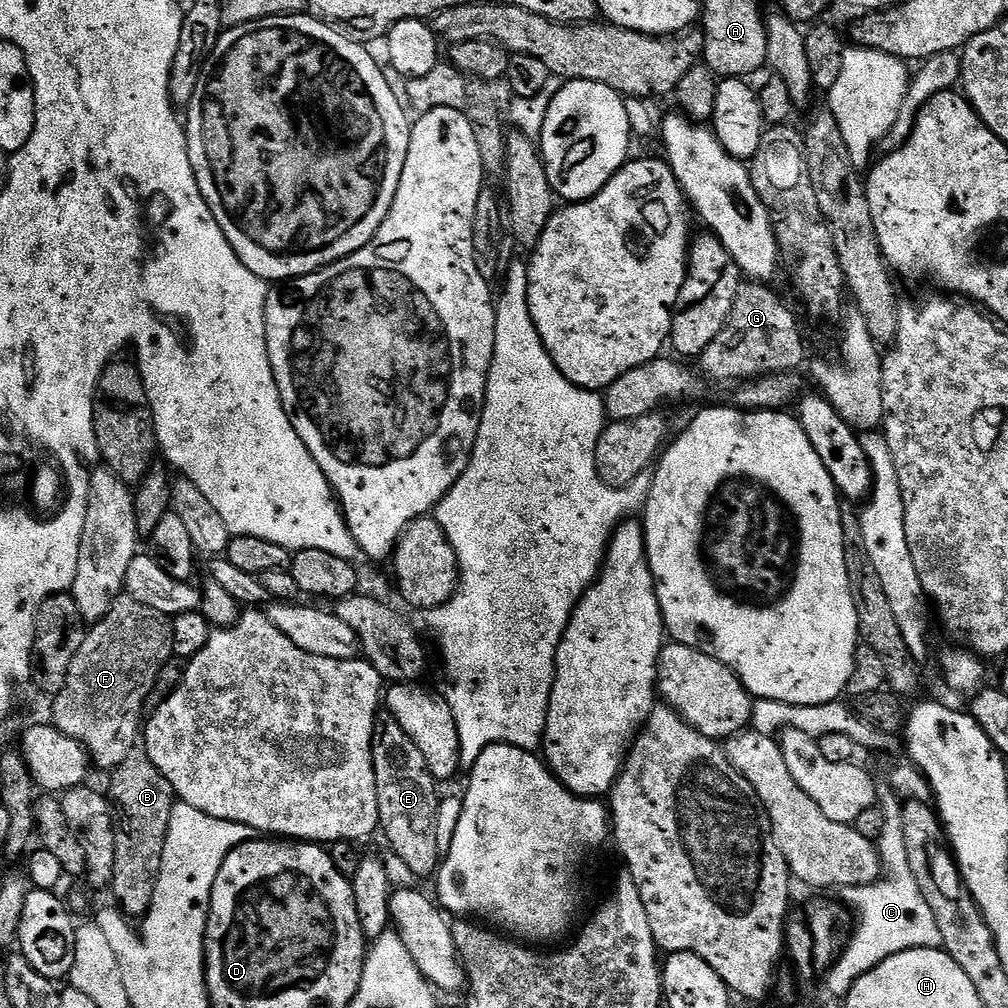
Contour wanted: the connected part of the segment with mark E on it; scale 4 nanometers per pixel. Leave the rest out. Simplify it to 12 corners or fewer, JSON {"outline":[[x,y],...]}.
{"outline":[[393,718],[372,744],[380,828],[416,876],[442,860],[438,781]]}

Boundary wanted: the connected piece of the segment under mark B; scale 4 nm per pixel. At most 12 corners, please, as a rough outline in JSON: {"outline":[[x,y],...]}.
{"outline":[[143,750],[106,792],[118,813],[114,890],[142,918],[176,791]]}

